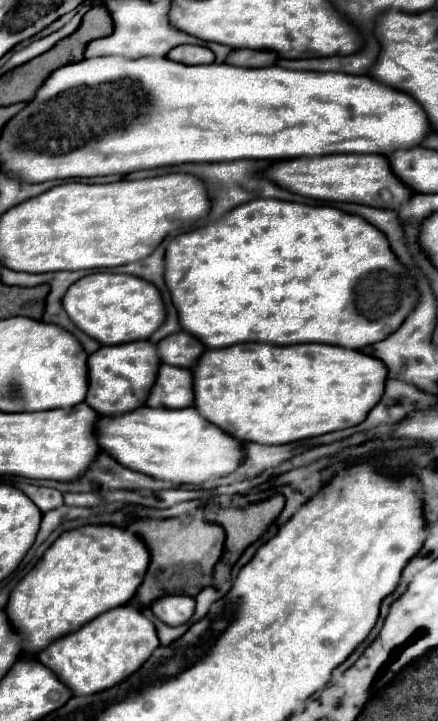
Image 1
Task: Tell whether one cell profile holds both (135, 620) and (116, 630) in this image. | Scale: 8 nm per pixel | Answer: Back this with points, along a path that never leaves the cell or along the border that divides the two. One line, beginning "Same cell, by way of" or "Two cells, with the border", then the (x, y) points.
Same cell, by way of (140, 633), (114, 632)

